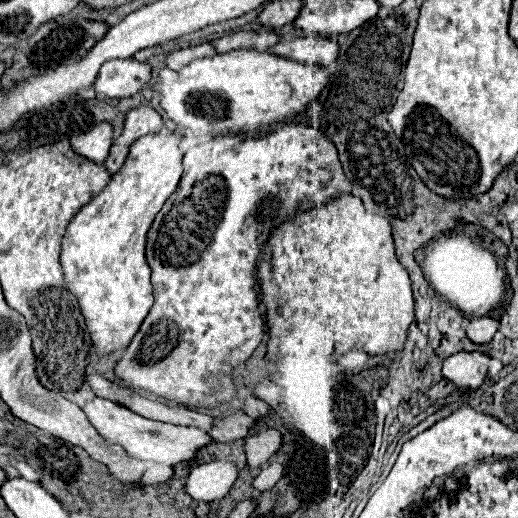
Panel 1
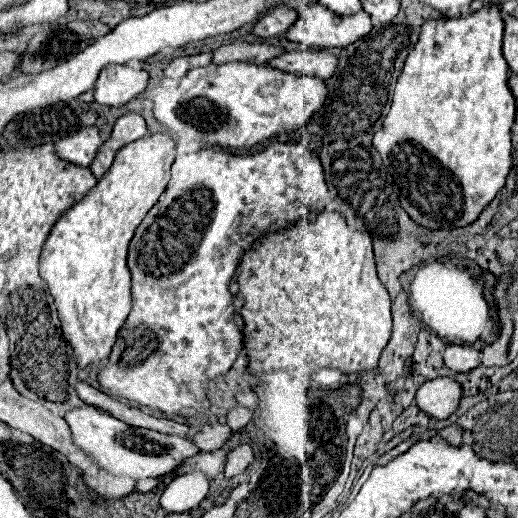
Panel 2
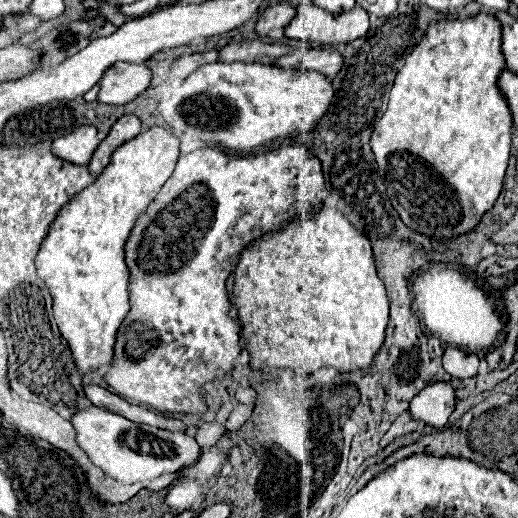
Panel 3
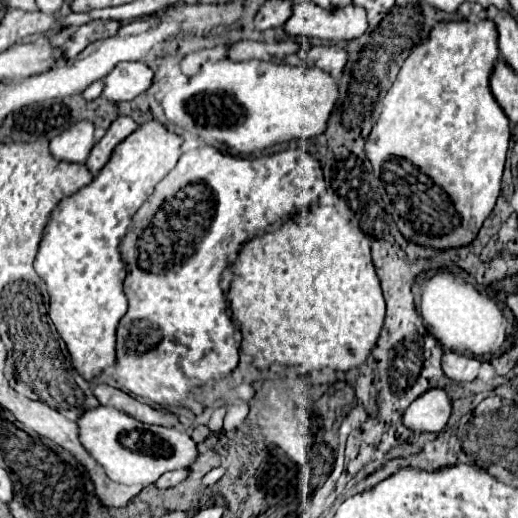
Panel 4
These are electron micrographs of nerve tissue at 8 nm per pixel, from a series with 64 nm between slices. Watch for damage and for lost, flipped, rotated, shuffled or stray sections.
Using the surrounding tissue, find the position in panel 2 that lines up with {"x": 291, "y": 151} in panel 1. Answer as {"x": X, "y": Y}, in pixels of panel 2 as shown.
{"x": 279, "y": 166}

